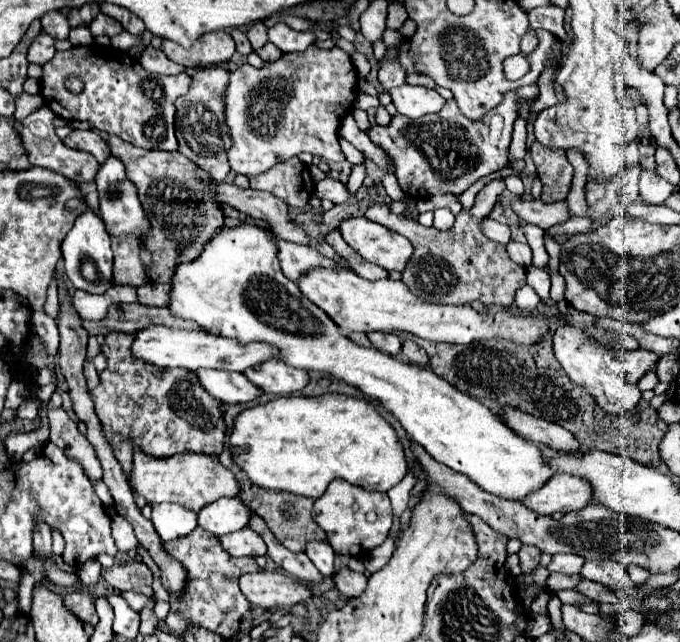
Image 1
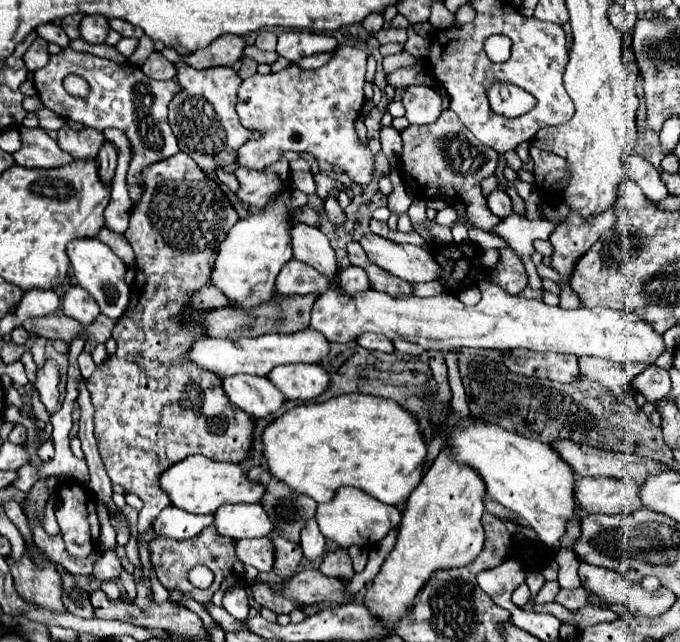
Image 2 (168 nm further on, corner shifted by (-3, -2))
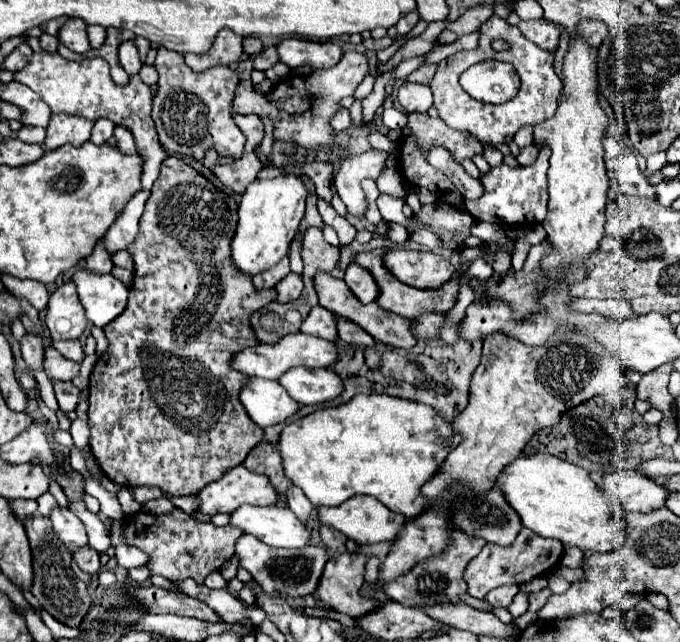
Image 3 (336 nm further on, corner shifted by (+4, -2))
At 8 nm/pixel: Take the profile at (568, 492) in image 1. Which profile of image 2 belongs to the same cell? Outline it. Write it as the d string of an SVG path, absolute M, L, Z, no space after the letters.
M582 477L576 483L576 503L584 513L628 515L642 509L640 485L632 479Z

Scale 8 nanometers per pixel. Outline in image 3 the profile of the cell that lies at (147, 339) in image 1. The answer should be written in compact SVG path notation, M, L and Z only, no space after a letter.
M291 333L281 337L277 343L259 343L253 347L245 347L241 349L241 353L235 353L231 359L231 367L235 371L241 371L243 375L251 377L263 377L263 379L279 379L287 369L291 367L327 367L331 363L337 361L337 347L331 341L313 337L313 335L305 335L305 333Z

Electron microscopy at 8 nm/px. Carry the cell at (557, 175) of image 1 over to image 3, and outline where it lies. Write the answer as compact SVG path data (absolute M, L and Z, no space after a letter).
M529 145L529 147L521 149L517 161L519 161L519 165L533 165L535 159L537 159L537 155L539 155L539 149L535 145Z

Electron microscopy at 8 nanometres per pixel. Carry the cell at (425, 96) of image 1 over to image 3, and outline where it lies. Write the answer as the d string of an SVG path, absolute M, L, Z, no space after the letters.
M405 81L397 91L397 99L407 113L427 113L427 109L433 105L431 89L421 83Z

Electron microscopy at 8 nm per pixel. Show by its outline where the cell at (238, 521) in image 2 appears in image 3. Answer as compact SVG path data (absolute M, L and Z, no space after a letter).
M269 505L269 507L239 507L231 513L229 525L243 533L255 535L259 541L271 547L303 547L309 541L309 531L299 523L293 511Z

